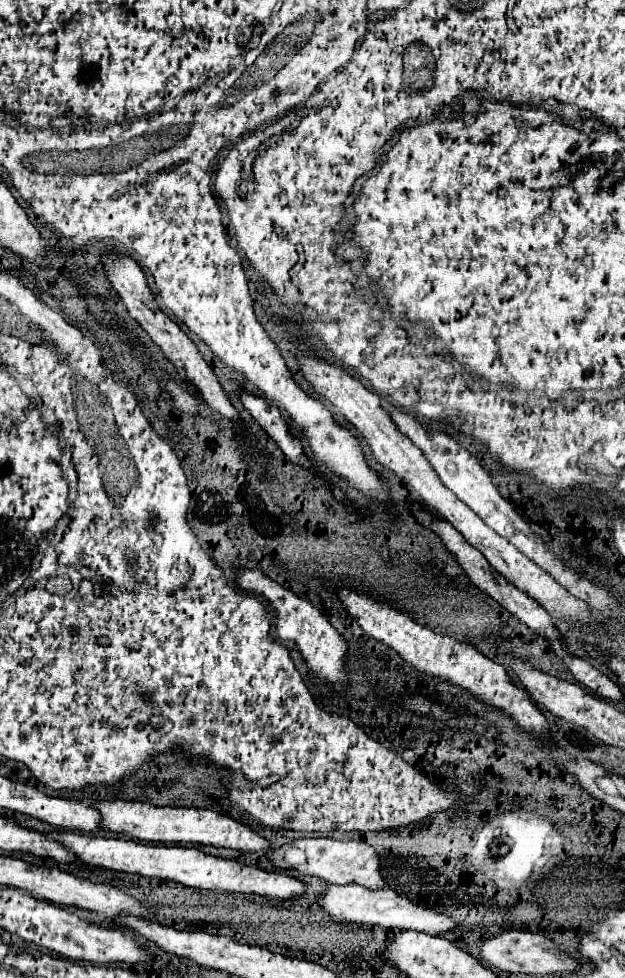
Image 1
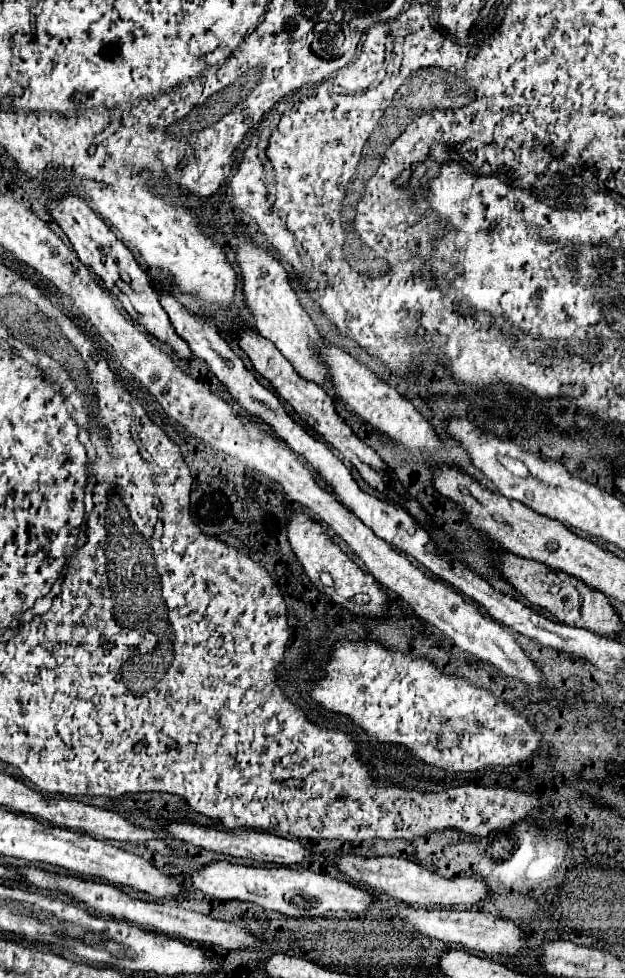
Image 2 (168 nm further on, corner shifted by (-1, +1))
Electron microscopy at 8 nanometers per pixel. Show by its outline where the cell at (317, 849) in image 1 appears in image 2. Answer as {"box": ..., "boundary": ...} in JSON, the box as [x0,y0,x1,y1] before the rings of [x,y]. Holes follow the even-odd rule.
{"box":[340,854,490,908],"boundary":[[[340,854],[340,872],[344,872],[352,882],[364,884],[376,892],[388,894],[394,900],[416,904],[416,906],[438,906],[438,908],[454,908],[454,906],[476,906],[478,902],[490,896],[490,888],[484,880],[478,878],[442,878],[440,874],[428,872],[426,868],[404,860],[404,858],[358,858],[352,854]]]}

